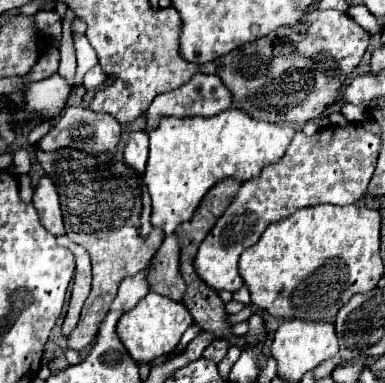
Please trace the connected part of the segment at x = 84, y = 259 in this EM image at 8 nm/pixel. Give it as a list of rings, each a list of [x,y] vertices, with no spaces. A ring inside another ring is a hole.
[[[66,234],[64,236],[58,236],[58,244],[68,248],[74,258],[76,258],[76,276],[74,276],[74,286],[72,286],[72,298],[70,298],[70,308],[68,308],[68,314],[64,318],[64,324],[62,324],[62,332],[64,336],[70,336],[70,332],[76,328],[78,324],[78,318],[80,318],[80,310],[82,310],[82,304],[84,300],[88,298],[88,292],[90,292],[90,284],[92,284],[92,272],[90,272],[90,256],[88,252],[74,244]]]

